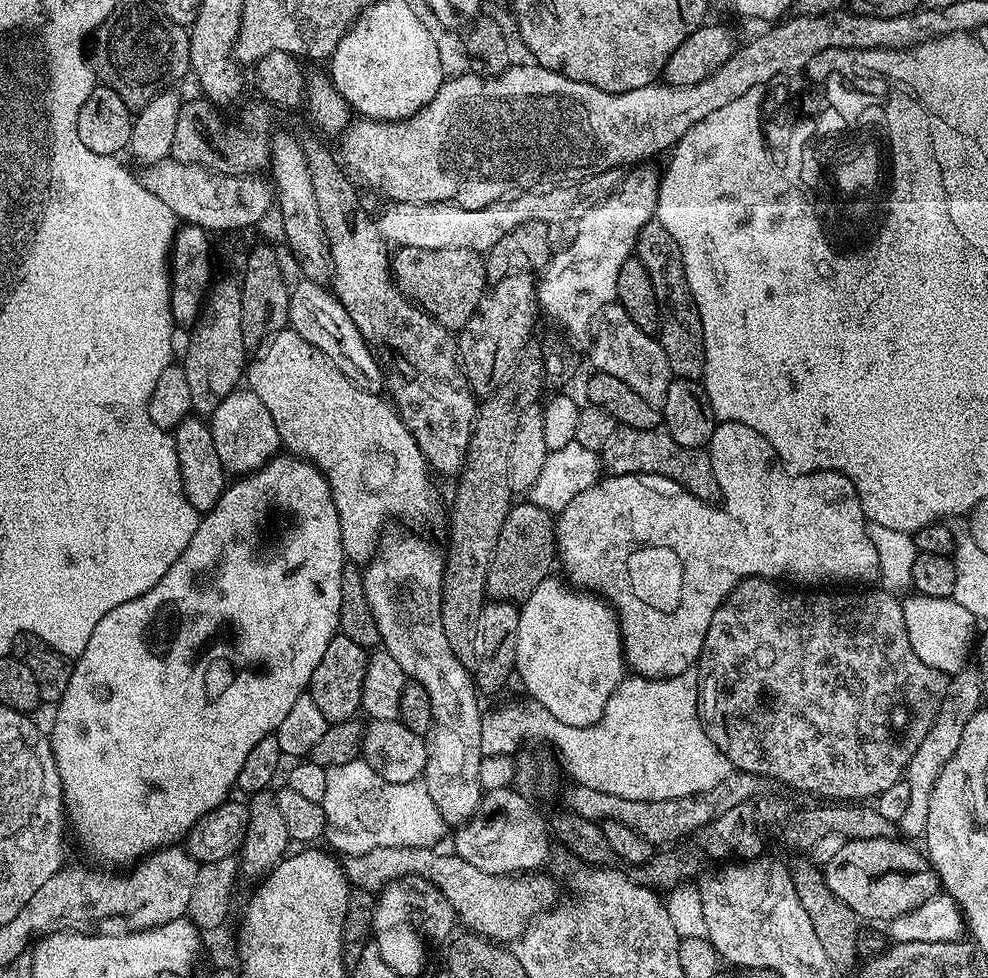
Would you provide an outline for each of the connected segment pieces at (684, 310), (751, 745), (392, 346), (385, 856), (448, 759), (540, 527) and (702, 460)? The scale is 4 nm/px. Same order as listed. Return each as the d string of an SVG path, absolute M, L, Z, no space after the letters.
M654 218L646 222L646 226L642 226L636 239L634 255L642 262L642 266L646 266L650 282L654 282L654 298L658 298L660 315L658 339L662 350L666 350L673 377L681 380L700 380L704 374L702 318L684 277L682 250L678 250L678 242L674 242L674 238L666 231L666 226L662 226L662 222Z
M751 576L724 599L722 606L714 610L714 618L710 618L710 630L706 630L698 661L700 722L704 725L704 732L733 769L767 776L769 781L789 784L812 796L829 796L827 799L832 802L864 802L868 800L867 796L877 798L905 775L910 758L914 758L914 750L922 746L922 738L926 738L930 726L936 721L939 708L947 696L949 677L934 670L934 666L926 666L926 662L914 654L910 634L906 634L904 605L893 593L887 590L808 590L803 596L800 592L787 592L776 584L779 583L772 578Z
M305 139L303 145L308 159L308 169L312 175L312 189L316 195L316 204L320 207L322 226L332 255L334 271L331 281L336 284L334 294L350 314L368 347L378 353L379 359L387 367L388 364L392 367L386 372L387 395L402 422L410 430L410 434L414 434L414 442L418 442L425 460L442 475L455 477L464 466L478 411L477 397L469 388L468 380L460 367L457 341L451 331L442 327L430 313L413 303L397 288L390 267L389 249L371 221L369 223L366 220L356 220L358 192L338 167L335 155L329 149L327 152L320 140Z
M386 846L370 850L361 856L343 857L342 863L348 873L352 888L361 888L379 894L387 884L406 876L420 876L424 882L443 893L446 902L455 912L455 919L465 924L469 933L485 937L493 942L515 942L525 928L537 916L557 903L556 884L544 874L509 874L495 876L470 866L455 851L436 852L435 847L406 848Z
M408 536L405 540L396 540L389 546L388 552L377 551L363 569L366 586L366 602L370 602L370 610L374 610L374 622L378 622L378 634L383 651L389 652L402 666L409 680L417 680L426 686L426 694L430 694L432 707L432 728L426 734L428 753L422 782L428 788L430 798L434 798L434 806L438 806L438 814L442 814L445 825L459 826L465 824L480 804L482 787L479 780L479 766L482 759L482 722L484 716L480 712L480 700L473 673L454 658L454 650L450 650L450 642L446 642L446 630L442 630L442 614L440 613L440 587L444 585L445 559L436 553L432 544L424 540L415 540Z
M530 500L515 503L506 514L502 524L501 533L498 534L497 545L494 554L491 556L490 566L487 570L485 580L485 595L493 601L522 602L534 592L539 582L551 575L558 556L556 546L555 517L553 513L542 510L540 506L534 506Z
M618 426L598 455L603 471L608 474L665 476L683 491L705 502L711 501L712 495L715 497L718 492L718 473L713 457L704 448L678 446L678 442L674 442L674 438L670 438L670 434L660 428L634 430Z

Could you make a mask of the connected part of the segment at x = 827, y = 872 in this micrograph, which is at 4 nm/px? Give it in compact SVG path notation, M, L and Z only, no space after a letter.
M886 837L882 838L862 838L861 840L845 840L842 850L838 850L838 854L834 854L834 858L830 858L830 862L826 862L822 865L822 871L824 874L824 881L826 886L830 890L830 894L834 894L834 898L841 900L846 906L850 906L850 910L854 910L857 914L857 917L861 921L867 922L867 920L882 920L882 922L889 922L895 916L900 914L906 914L914 910L918 906L922 906L927 899L932 898L941 891L940 879L936 877L936 871L932 869L932 865L928 863L927 855L923 851L915 852L903 839L900 838L891 838Z

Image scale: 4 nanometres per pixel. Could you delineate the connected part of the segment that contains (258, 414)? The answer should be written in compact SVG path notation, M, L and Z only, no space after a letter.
M239 388L227 395L208 421L218 458L225 471L231 475L234 473L234 476L241 476L256 472L281 449L280 435L270 410L263 405L262 398L249 388Z

